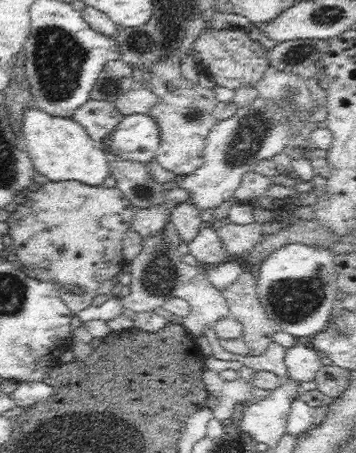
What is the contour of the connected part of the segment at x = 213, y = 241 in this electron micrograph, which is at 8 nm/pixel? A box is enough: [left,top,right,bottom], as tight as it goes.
[188,222,230,264]

